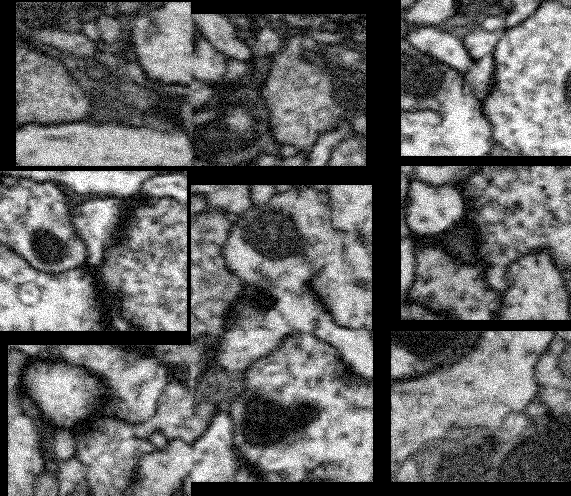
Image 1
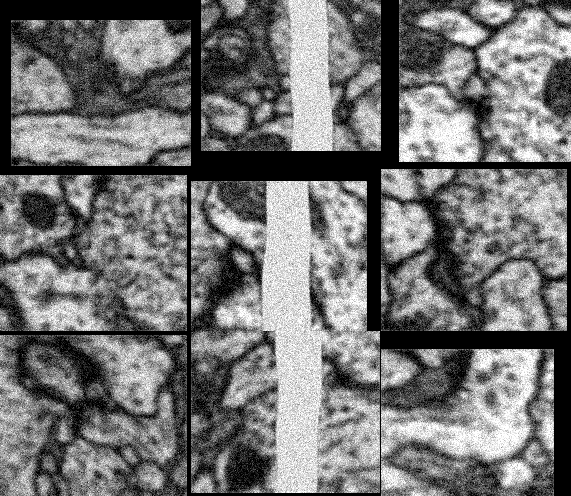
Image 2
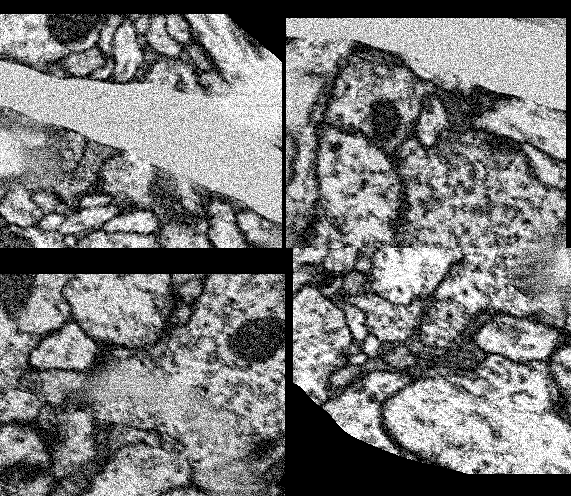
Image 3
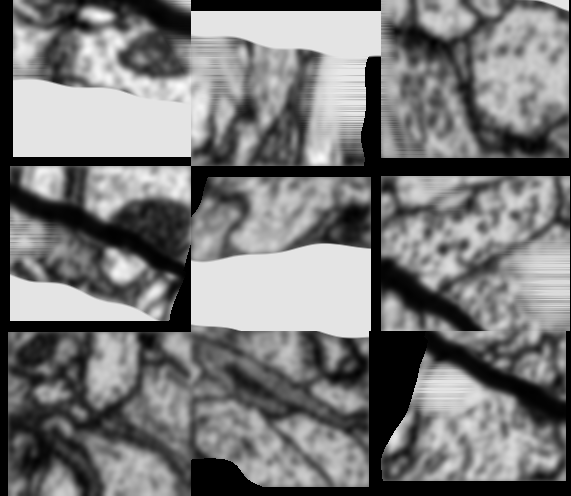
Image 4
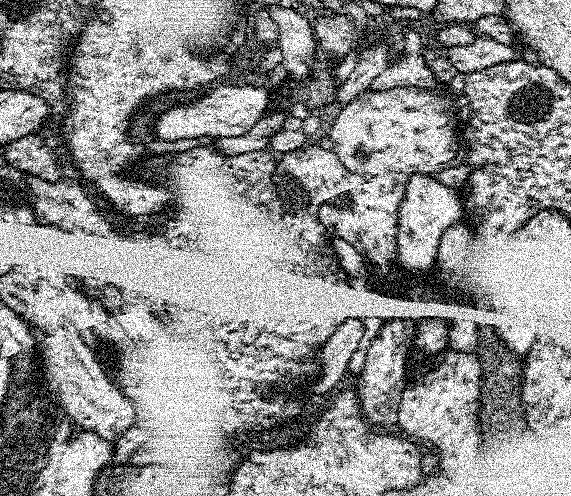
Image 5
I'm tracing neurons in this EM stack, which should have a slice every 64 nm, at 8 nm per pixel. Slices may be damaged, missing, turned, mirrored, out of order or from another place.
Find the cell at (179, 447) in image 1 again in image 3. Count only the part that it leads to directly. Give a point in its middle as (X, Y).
(372, 347)

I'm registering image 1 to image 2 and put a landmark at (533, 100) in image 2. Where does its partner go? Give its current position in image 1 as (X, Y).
(549, 95)

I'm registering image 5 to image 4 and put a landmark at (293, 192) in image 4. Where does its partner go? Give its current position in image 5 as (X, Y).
(356, 464)

